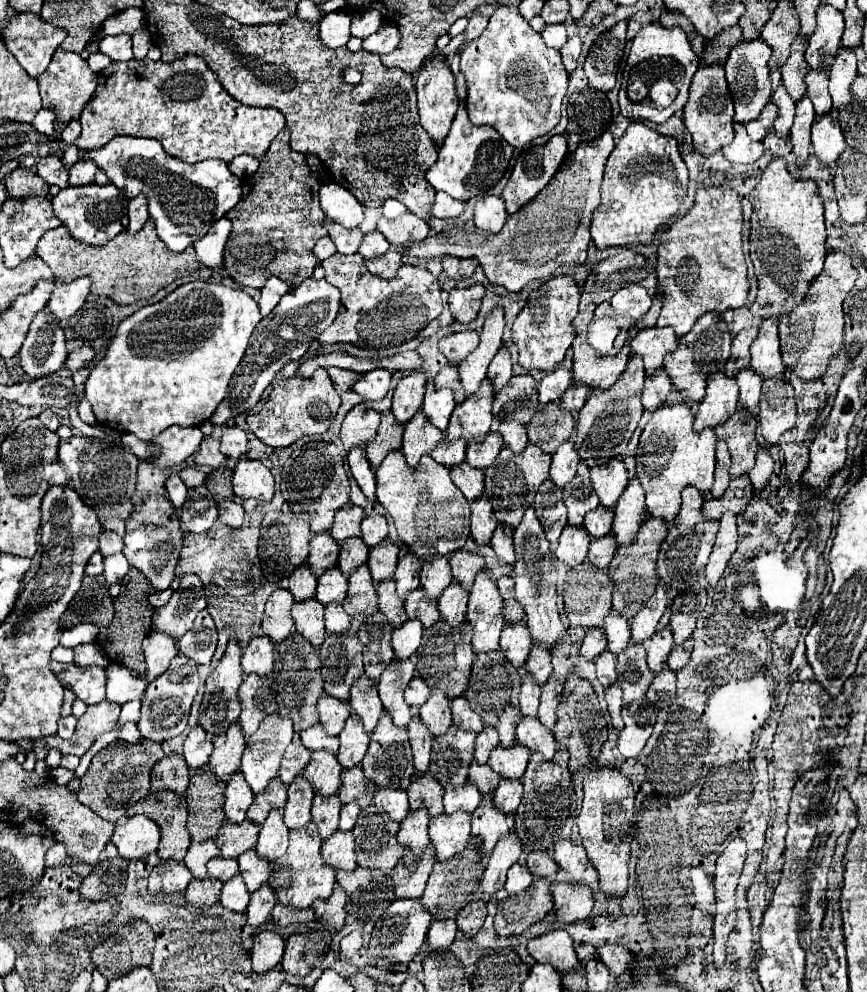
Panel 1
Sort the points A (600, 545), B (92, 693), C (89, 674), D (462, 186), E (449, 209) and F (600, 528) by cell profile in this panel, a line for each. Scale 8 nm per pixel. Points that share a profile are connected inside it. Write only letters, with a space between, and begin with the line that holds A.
A
B C
D
E
F

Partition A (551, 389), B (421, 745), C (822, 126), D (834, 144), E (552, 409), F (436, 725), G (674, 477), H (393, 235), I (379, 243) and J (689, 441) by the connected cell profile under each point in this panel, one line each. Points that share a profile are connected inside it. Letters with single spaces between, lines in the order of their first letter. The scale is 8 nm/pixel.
A
B
C D
E
F
G J
H
I

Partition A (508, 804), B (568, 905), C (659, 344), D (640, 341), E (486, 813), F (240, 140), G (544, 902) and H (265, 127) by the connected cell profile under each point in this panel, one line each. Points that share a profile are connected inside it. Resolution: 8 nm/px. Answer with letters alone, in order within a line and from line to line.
A
B
C D
E
F H
G

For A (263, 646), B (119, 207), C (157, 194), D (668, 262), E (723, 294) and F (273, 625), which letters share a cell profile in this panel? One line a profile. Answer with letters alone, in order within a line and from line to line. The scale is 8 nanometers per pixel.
A
B
C
D E
F

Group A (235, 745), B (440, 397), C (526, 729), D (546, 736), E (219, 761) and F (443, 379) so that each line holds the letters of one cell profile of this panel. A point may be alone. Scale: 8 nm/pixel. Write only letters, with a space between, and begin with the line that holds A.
A E
B
C D
F

